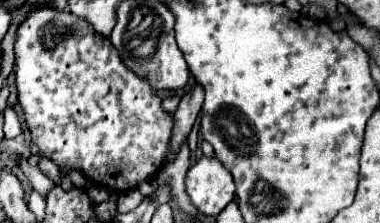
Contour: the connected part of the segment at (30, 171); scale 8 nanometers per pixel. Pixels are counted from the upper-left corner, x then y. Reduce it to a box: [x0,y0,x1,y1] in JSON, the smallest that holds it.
[17,158,55,196]

